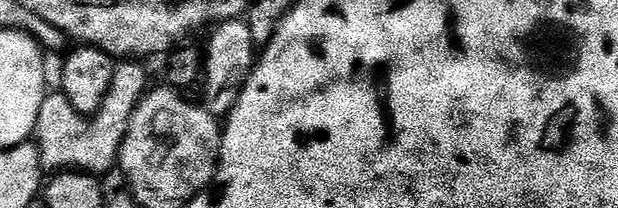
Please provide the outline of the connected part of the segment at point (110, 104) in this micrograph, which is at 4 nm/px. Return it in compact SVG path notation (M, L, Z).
M120 61L108 96L95 115L89 117L78 113L63 93L45 94L42 109L38 109L38 121L34 142L40 148L40 163L45 172L86 171L90 175L104 177L108 170L117 166L120 146L128 132L132 115L140 100L149 90L148 71L140 61Z

